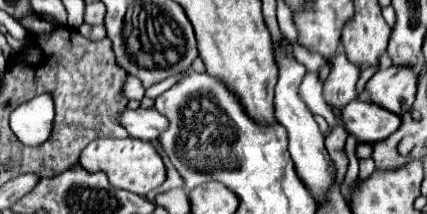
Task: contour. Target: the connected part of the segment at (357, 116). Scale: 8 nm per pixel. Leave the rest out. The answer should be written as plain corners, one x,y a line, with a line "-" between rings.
354,100
342,108
346,130
360,142
378,142
400,128
400,116
376,106
370,100

